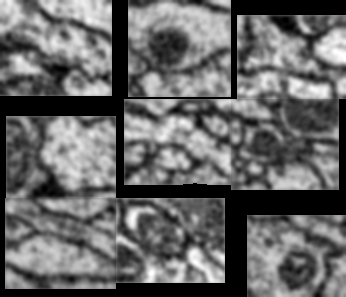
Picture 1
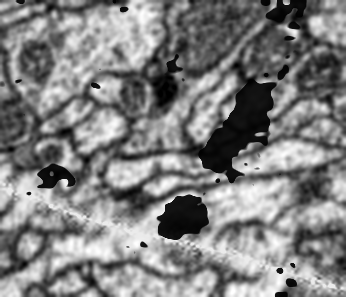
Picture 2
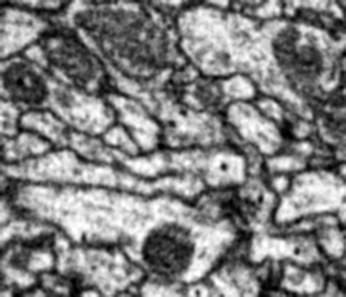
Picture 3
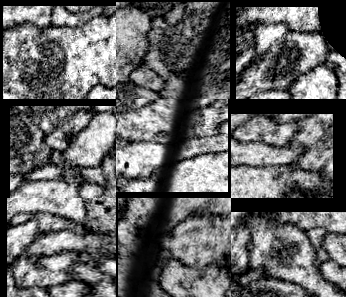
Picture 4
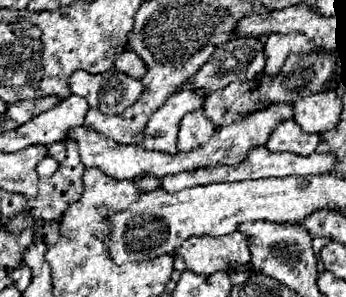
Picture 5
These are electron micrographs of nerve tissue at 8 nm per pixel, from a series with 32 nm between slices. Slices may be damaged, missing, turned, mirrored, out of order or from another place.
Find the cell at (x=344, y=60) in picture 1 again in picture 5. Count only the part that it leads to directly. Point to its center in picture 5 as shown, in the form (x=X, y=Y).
(x=49, y=127)

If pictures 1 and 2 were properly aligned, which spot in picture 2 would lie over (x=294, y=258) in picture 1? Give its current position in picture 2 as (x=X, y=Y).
(x=41, y=48)

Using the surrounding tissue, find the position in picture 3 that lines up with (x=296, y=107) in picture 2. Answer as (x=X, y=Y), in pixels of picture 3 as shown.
(x=50, y=118)

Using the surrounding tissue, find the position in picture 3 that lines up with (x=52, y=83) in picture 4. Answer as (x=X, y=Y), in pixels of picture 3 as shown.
(x=289, y=72)

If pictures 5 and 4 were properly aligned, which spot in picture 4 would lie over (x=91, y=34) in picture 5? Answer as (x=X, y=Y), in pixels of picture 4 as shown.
(x=109, y=53)

